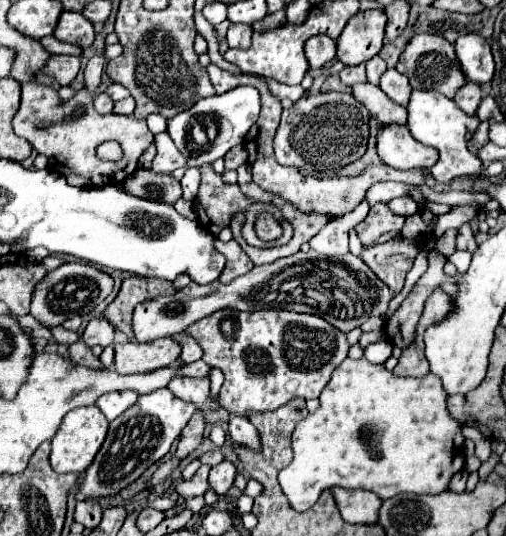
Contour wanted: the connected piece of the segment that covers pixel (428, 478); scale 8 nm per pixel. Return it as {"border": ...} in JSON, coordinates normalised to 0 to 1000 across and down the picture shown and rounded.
{"border":[[[682,670],[654,711],[638,726],[630,748],[634,759],[599,782],[579,804],[579,860],[551,882],[551,905],[571,938],[587,953],[607,953],[634,924],[638,912],[674,905],[686,912],[725,912],[753,931],[781,927],[789,920],[875,920],[887,912],[887,897],[919,868],[919,841],[911,819],[911,797],[891,782],[879,759],[883,733],[872,722],[864,700],[844,703],[781,703],[761,681],[737,681],[725,670]]]}

